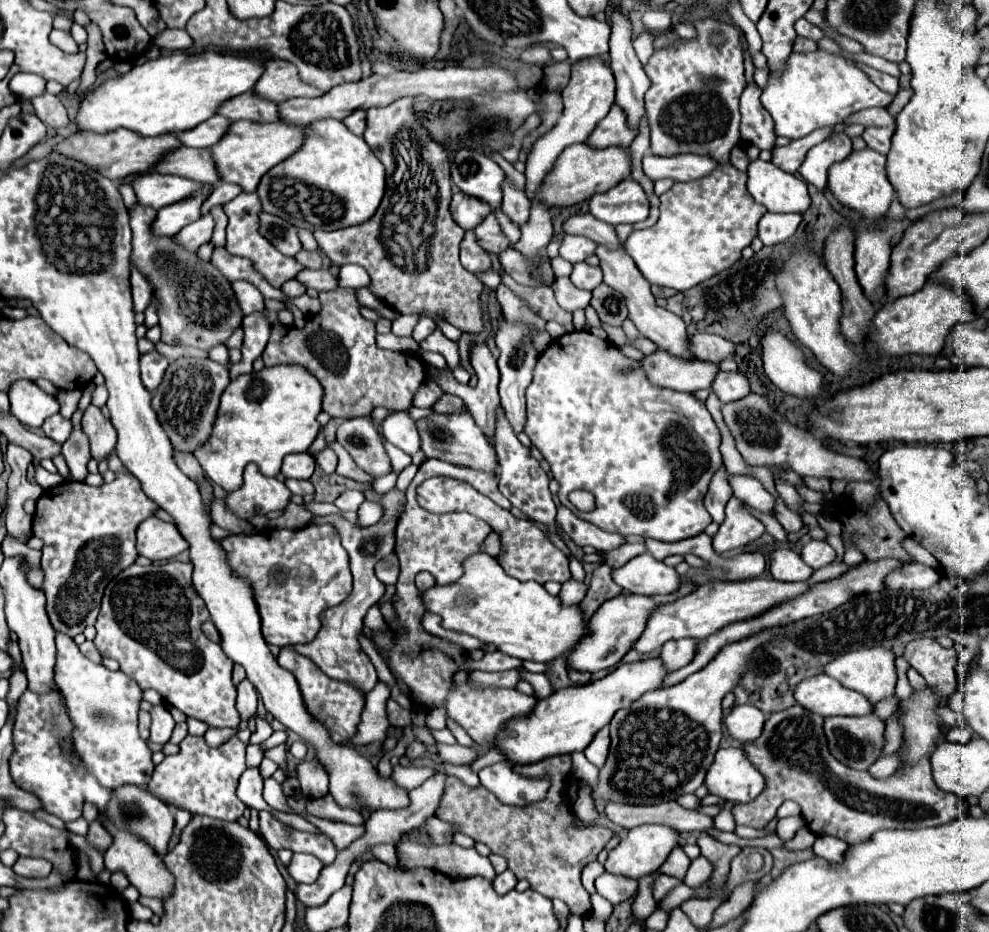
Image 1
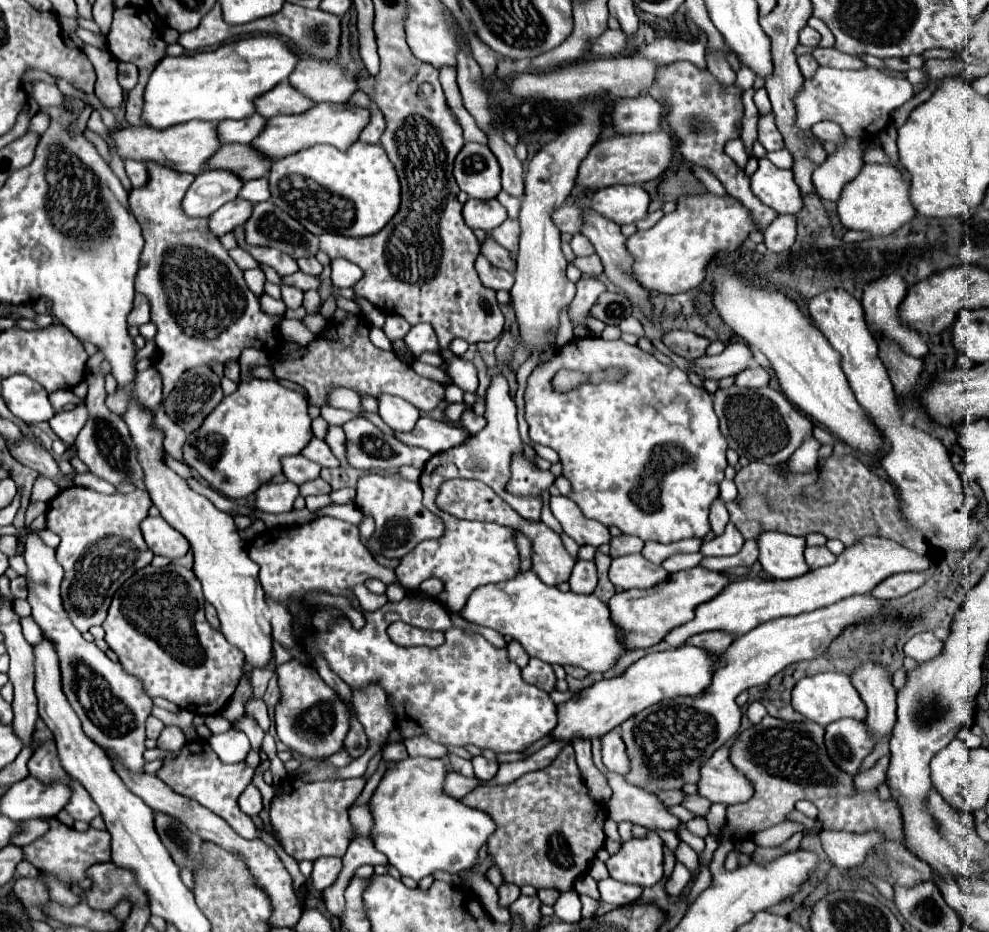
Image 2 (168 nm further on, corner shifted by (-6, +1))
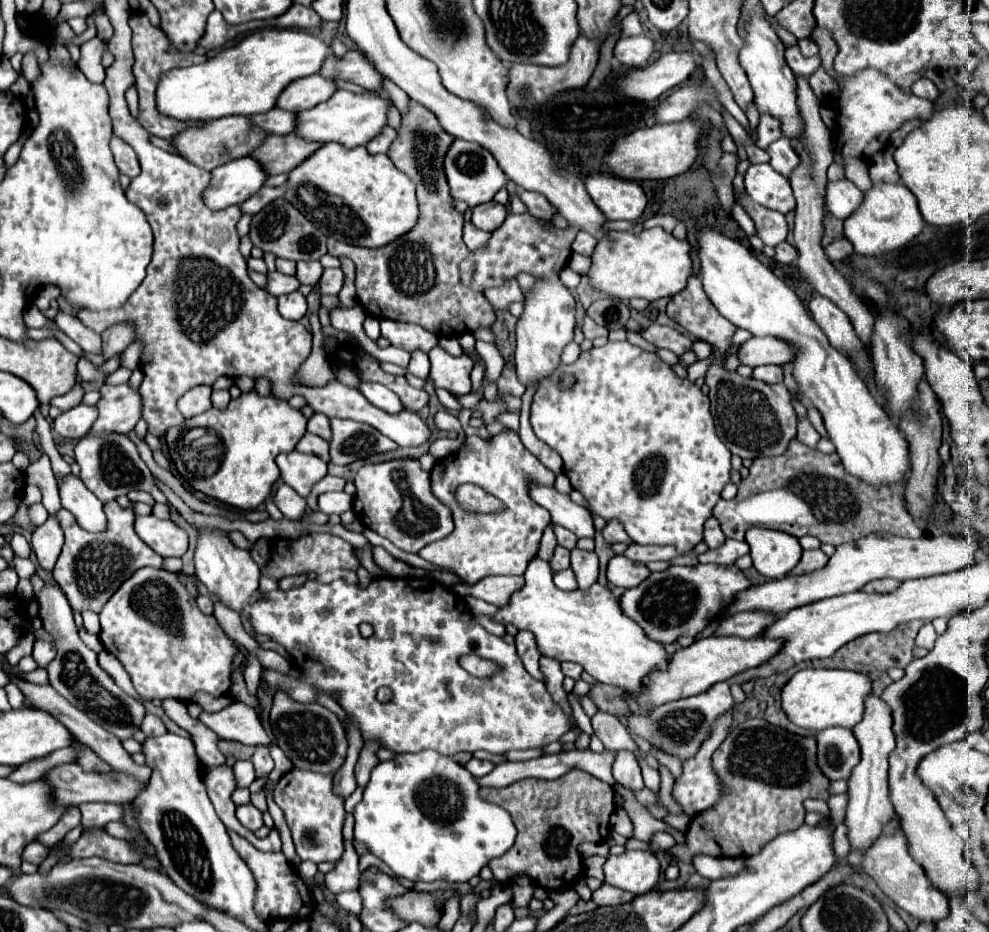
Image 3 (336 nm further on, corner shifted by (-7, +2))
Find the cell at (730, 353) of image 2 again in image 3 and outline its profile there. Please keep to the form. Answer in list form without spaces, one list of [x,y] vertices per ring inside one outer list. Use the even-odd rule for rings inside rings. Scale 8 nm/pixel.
[[[749,338],[737,350],[739,362],[745,366],[763,366],[763,364],[785,364],[791,362],[791,346],[779,342],[779,338]]]

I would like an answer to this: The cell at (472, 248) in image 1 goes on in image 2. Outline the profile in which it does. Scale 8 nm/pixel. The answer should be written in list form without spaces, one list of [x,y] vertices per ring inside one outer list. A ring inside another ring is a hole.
[[[478,255],[476,259],[476,271],[480,275],[480,281],[484,287],[492,289],[492,291],[510,291],[514,285],[514,275],[504,271],[504,269],[496,269],[494,265],[490,265],[482,255]]]

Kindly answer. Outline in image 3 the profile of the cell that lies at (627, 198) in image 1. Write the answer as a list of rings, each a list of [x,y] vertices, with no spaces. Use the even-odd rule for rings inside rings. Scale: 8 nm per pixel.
[[[591,174],[585,186],[609,220],[637,220],[647,206],[643,188],[631,180],[621,180],[611,174]]]

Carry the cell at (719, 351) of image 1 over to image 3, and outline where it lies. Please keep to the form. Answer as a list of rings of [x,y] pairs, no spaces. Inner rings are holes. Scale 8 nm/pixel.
[[[651,324],[647,330],[641,332],[641,336],[645,340],[649,340],[653,346],[657,348],[667,348],[671,352],[675,352],[677,356],[683,356],[685,352],[691,350],[693,340],[681,332],[677,332],[675,328],[669,326],[659,326],[659,324]]]

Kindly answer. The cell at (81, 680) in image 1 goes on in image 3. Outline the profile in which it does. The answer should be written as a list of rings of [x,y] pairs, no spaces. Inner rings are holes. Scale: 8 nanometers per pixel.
[[[45,584],[43,590],[37,594],[37,602],[39,602],[39,618],[43,622],[43,628],[47,634],[55,638],[55,648],[57,648],[55,660],[47,666],[49,684],[75,708],[83,710],[91,720],[95,720],[107,732],[115,734],[119,740],[133,738],[133,734],[141,728],[141,722],[145,718],[145,706],[139,700],[125,694],[115,684],[115,680],[97,664],[97,654],[91,648],[87,648],[77,634],[73,610],[59,586]]]

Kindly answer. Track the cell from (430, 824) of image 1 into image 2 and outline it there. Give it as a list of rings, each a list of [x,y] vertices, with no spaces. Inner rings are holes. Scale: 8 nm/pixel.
[[[408,757],[404,761],[396,761],[386,767],[376,791],[368,801],[370,813],[374,817],[374,827],[370,831],[374,847],[388,857],[388,863],[396,867],[402,877],[412,877],[414,881],[420,881],[422,877],[432,875],[436,871],[460,875],[462,871],[474,867],[480,847],[486,845],[488,837],[496,831],[496,823],[494,819],[490,819],[490,815],[460,803],[444,791],[446,773],[448,769],[442,759]]]

